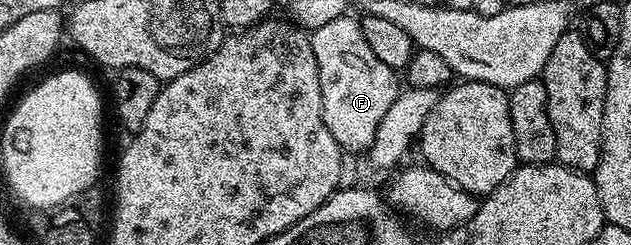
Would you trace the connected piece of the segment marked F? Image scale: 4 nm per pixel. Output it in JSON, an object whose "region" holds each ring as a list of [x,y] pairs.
{"region":[[[341,17],[311,32],[312,48],[318,65],[322,113],[326,129],[334,133],[334,141],[345,152],[367,152],[378,132],[378,125],[398,94],[397,72],[382,65],[366,45],[362,29],[354,18]]]}

